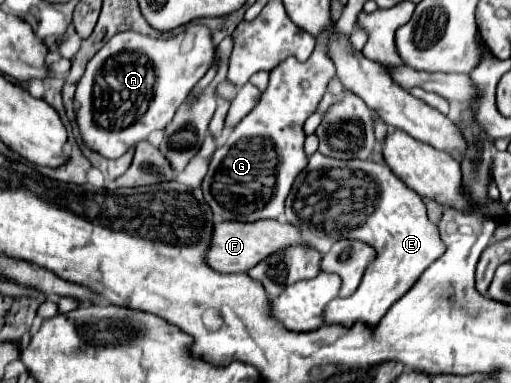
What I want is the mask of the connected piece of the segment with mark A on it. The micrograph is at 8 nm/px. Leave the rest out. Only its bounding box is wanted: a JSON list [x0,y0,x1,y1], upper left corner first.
[77,25,215,159]

